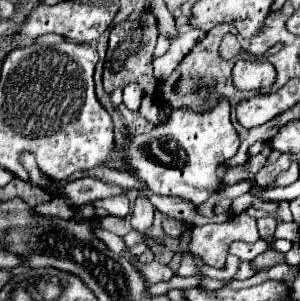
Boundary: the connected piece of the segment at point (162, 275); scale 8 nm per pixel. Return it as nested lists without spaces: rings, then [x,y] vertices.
[[[157,260],[146,264],[140,264],[138,262],[132,262],[132,264],[141,272],[144,279],[150,284],[169,281],[174,276],[174,273],[168,265],[164,265]]]

